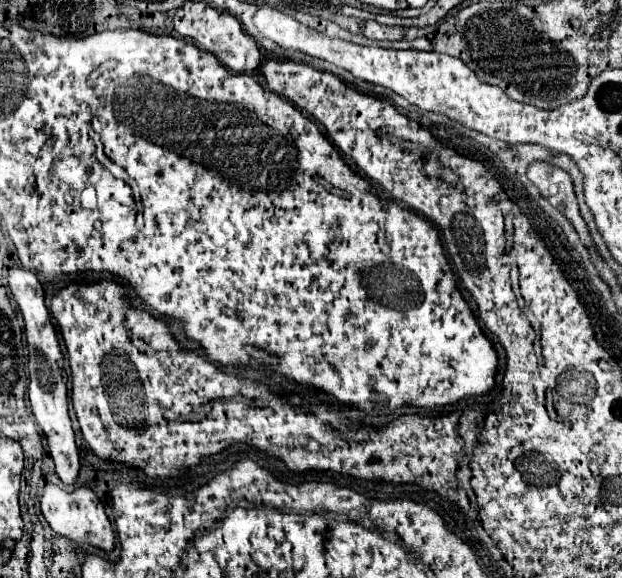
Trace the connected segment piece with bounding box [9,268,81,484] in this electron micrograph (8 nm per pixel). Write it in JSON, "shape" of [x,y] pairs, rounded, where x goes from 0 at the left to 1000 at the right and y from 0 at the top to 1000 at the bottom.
{"shape":[[[18,464],[14,467],[14,495],[21,505],[21,516],[27,519],[34,543],[40,550],[40,574],[43,574],[43,595],[47,595],[47,692],[50,709],[66,737],[66,744],[76,754],[79,787],[88,804],[88,817],[98,827],[101,837],[117,837],[127,820],[127,782],[121,768],[121,747],[108,716],[108,647],[101,633],[101,612],[95,606],[92,574],[82,561],[79,536],[72,529],[72,509],[69,495],[59,484],[56,471],[37,467],[37,464]]]}

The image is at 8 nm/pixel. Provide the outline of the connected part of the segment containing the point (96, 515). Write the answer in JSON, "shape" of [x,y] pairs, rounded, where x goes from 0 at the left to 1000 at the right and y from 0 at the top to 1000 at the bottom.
{"shape":[[[76,837],[72,851],[66,858],[66,886],[76,896],[79,910],[108,934],[117,934],[124,941],[153,945],[169,955],[178,955],[185,948],[185,924],[182,924],[178,903],[169,889],[169,879],[166,879],[162,865],[143,844],[124,844],[114,855],[108,855],[95,841]]]}

